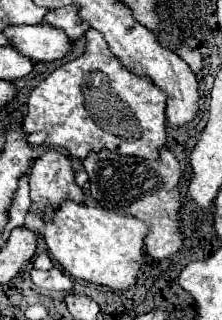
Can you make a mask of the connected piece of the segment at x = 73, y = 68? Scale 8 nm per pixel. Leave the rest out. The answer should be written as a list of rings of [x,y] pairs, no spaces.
[[[89,28],[85,32],[85,54],[65,62],[33,88],[23,126],[27,132],[47,132],[45,144],[63,146],[75,158],[101,148],[127,156],[157,158],[159,148],[165,146],[165,94],[149,76],[133,74],[123,66],[109,52],[103,36]]]

